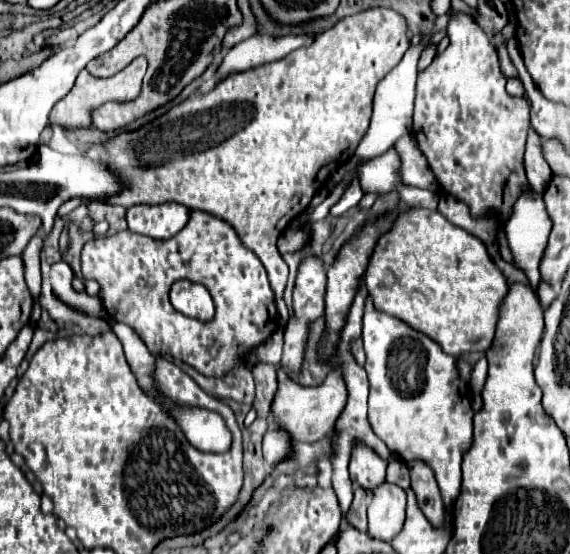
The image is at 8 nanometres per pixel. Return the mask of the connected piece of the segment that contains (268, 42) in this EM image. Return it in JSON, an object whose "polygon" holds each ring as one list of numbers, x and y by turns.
{"polygon":[[254,34,254,36,250,36,242,42,238,42,234,48,230,48,222,56,214,80,218,82,232,72,242,72,242,70,262,66,262,64,272,62,272,60,284,58,286,54,304,46,308,40,310,40,308,36,272,38,272,36,266,36,266,34]]}

